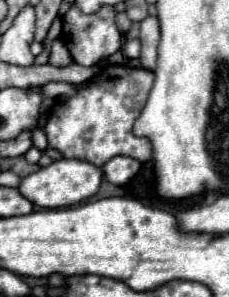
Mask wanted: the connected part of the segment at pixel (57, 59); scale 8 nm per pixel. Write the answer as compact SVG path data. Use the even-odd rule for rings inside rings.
M60 39L52 41L52 45L50 45L50 59L48 59L48 63L54 65L54 67L68 67L72 63L70 53L68 53L68 49L64 47L64 43Z

